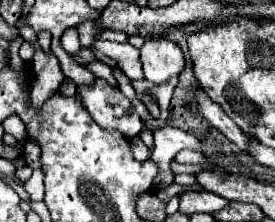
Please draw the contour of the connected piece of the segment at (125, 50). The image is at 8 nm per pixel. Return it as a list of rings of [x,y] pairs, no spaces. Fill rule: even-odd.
[[[94,41],[94,49],[116,59],[120,69],[130,77],[130,79],[144,79],[142,67],[140,67],[140,53],[136,47],[130,43],[116,43],[116,41]]]

